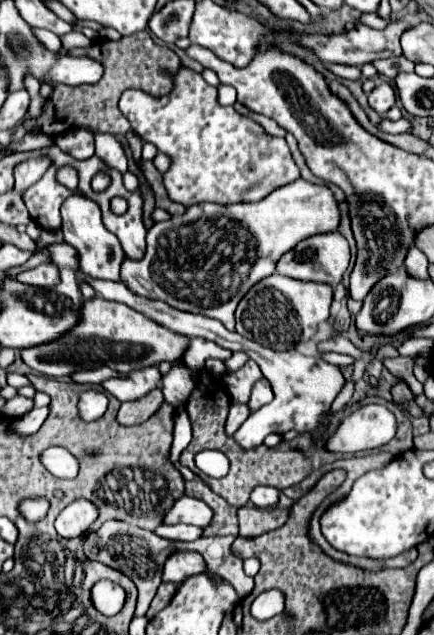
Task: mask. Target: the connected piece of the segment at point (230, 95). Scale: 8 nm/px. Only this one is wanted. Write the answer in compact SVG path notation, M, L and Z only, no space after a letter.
M221 84L217 87L217 90L219 104L228 106L236 102L237 94L233 87Z

